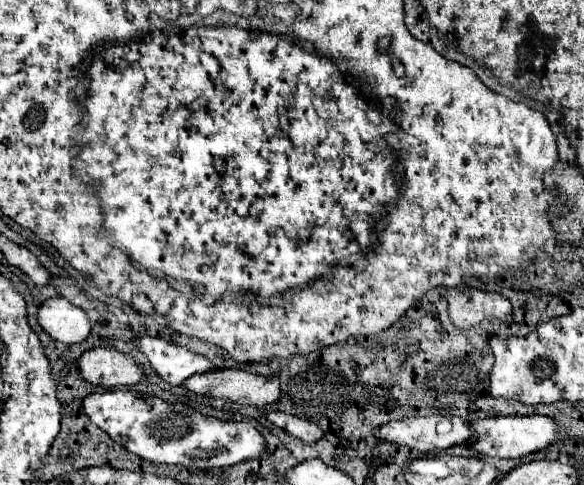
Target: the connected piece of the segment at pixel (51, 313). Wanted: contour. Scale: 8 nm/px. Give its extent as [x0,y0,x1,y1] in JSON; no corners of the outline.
[39,297,91,345]

